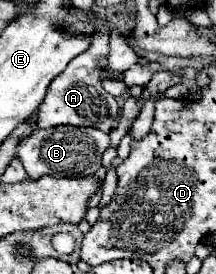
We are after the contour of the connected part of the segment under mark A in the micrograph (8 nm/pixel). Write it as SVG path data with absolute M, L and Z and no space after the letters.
M106 20L92 21L95 26L95 33L91 39L91 47L77 55L63 73L59 73L43 99L43 103L37 109L37 127L47 129L55 125L75 125L75 127L95 127L105 133L113 131L117 125L119 117L119 103L115 97L111 97L103 87L101 87L101 73L97 69L99 57L107 57L109 53L110 31Z

